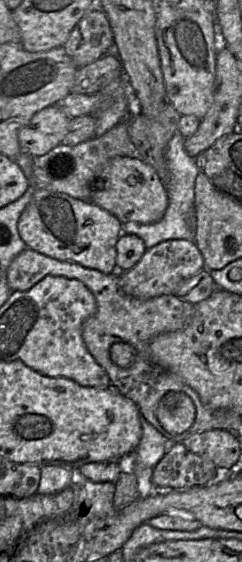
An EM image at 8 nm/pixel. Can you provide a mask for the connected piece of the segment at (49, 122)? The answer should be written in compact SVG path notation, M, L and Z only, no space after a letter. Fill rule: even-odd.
M53 105L37 112L18 132L23 153L32 157L46 155L63 144L71 118Z

